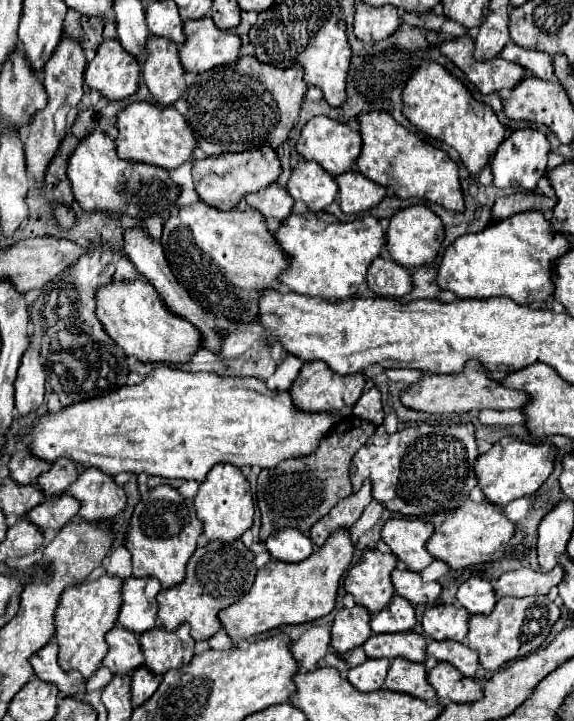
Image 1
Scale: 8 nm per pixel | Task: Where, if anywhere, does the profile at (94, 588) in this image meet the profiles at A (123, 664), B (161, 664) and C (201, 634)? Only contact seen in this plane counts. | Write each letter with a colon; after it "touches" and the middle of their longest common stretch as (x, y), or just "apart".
A: touches (107, 642)
B: apart
C: apart

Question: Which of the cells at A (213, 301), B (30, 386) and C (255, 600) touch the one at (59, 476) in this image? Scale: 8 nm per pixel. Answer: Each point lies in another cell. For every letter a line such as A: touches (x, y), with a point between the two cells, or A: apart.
A: apart
B: apart
C: apart

